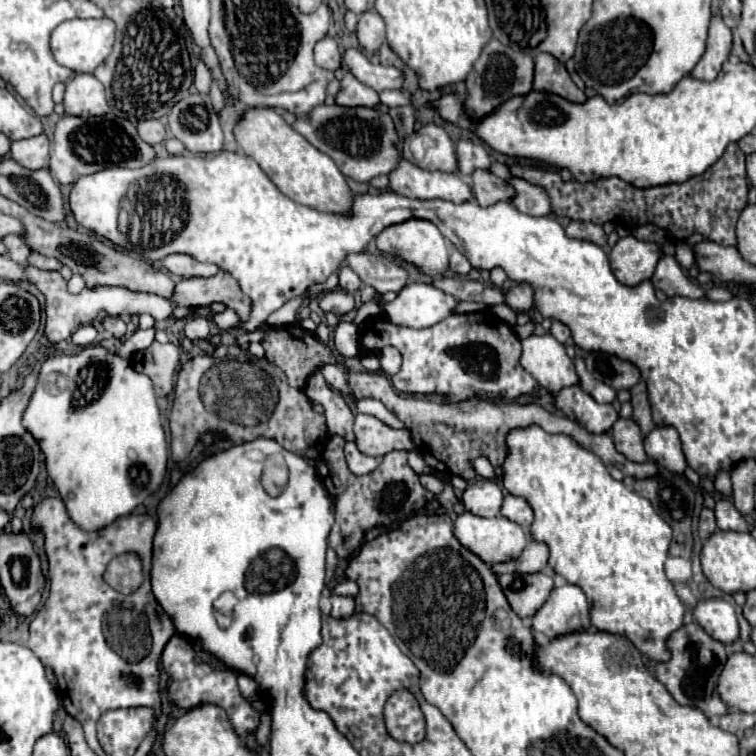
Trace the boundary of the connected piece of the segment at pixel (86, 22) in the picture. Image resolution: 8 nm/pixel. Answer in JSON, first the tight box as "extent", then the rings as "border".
{"extent":[51,17,115,73],"border":[[[107,17],[101,19],[71,19],[61,23],[51,35],[51,51],[57,63],[69,67],[75,73],[93,73],[97,65],[101,65],[115,41],[115,23]]]}

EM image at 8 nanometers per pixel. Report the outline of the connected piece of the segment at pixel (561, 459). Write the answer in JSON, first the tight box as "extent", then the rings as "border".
{"extent":[503,427,685,661],"border":[[[541,427],[511,429],[505,437],[507,457],[503,463],[503,485],[511,495],[525,497],[535,511],[531,525],[533,539],[549,545],[549,567],[583,589],[591,605],[591,623],[599,631],[627,637],[649,661],[667,661],[667,637],[683,625],[685,607],[679,601],[673,583],[665,577],[665,559],[671,543],[671,527],[655,513],[651,503],[613,479],[603,461],[581,447],[569,435],[551,435]]]}

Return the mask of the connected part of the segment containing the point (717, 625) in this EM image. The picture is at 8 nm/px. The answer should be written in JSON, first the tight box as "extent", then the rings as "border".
{"extent":[693,599,739,645],"border":[[[723,599],[699,601],[693,609],[693,615],[697,623],[705,629],[705,633],[711,633],[711,637],[723,641],[723,645],[731,645],[739,639],[737,615],[727,601]]]}

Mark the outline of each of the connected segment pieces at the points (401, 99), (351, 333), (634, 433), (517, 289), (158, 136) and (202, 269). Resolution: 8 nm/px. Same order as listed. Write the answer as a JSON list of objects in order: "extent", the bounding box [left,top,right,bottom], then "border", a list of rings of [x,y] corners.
[{"extent":[381,91,409,107],"border":[[[383,91],[381,95],[381,103],[387,107],[397,107],[397,105],[409,105],[409,99],[401,93],[401,91]]]},{"extent":[333,321,359,357],"border":[[[341,321],[335,327],[333,333],[333,343],[335,349],[345,355],[345,357],[357,357],[359,355],[359,335],[357,335],[357,325],[349,321]]]},{"extent":[611,419,647,463],"border":[[[617,419],[617,423],[611,429],[611,435],[619,453],[623,453],[629,461],[635,461],[635,463],[647,461],[647,455],[643,449],[643,435],[639,425],[633,419]]]},{"extent":[507,283,535,311],"border":[[[519,283],[507,291],[507,305],[515,311],[527,311],[535,305],[533,287],[529,283]]]},{"extent":[137,119,165,145],"border":[[[147,119],[147,121],[139,121],[137,125],[137,131],[139,131],[139,137],[151,145],[157,145],[157,143],[163,143],[165,141],[165,127],[161,121],[157,119]]]},{"extent":[161,255,219,277],"border":[[[167,255],[161,263],[163,267],[167,267],[167,271],[179,277],[211,277],[219,271],[217,265],[199,263],[189,255]]]}]

